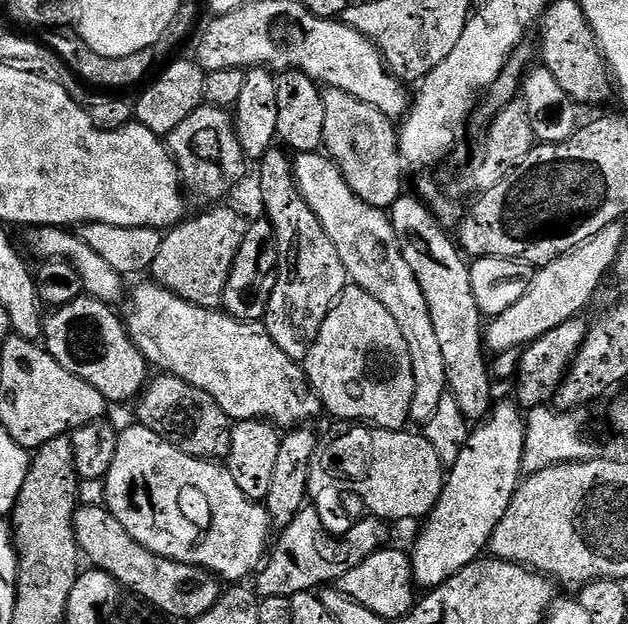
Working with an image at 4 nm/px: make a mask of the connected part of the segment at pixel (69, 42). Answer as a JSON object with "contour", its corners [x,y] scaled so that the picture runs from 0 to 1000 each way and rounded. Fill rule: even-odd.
{"contour":[[[282,29],[269,42],[269,48],[264,54],[244,74],[237,74],[231,80],[218,80],[218,87],[199,87],[199,93],[167,93],[161,87],[148,87],[148,80],[142,80],[142,74],[134,64],[126,64],[121,58],[111,58],[110,53],[99,48],[70,50],[65,64],[76,77],[81,77],[94,88],[94,95],[99,96],[127,128],[137,131],[140,136],[150,138],[158,144],[196,144],[189,141],[209,141],[213,135],[221,133],[221,136],[226,136],[229,130],[242,120],[240,107],[244,107],[252,96],[261,95],[260,98],[264,98],[268,91],[274,88],[271,83],[275,82],[296,58],[298,38],[291,34],[291,29]]]}

